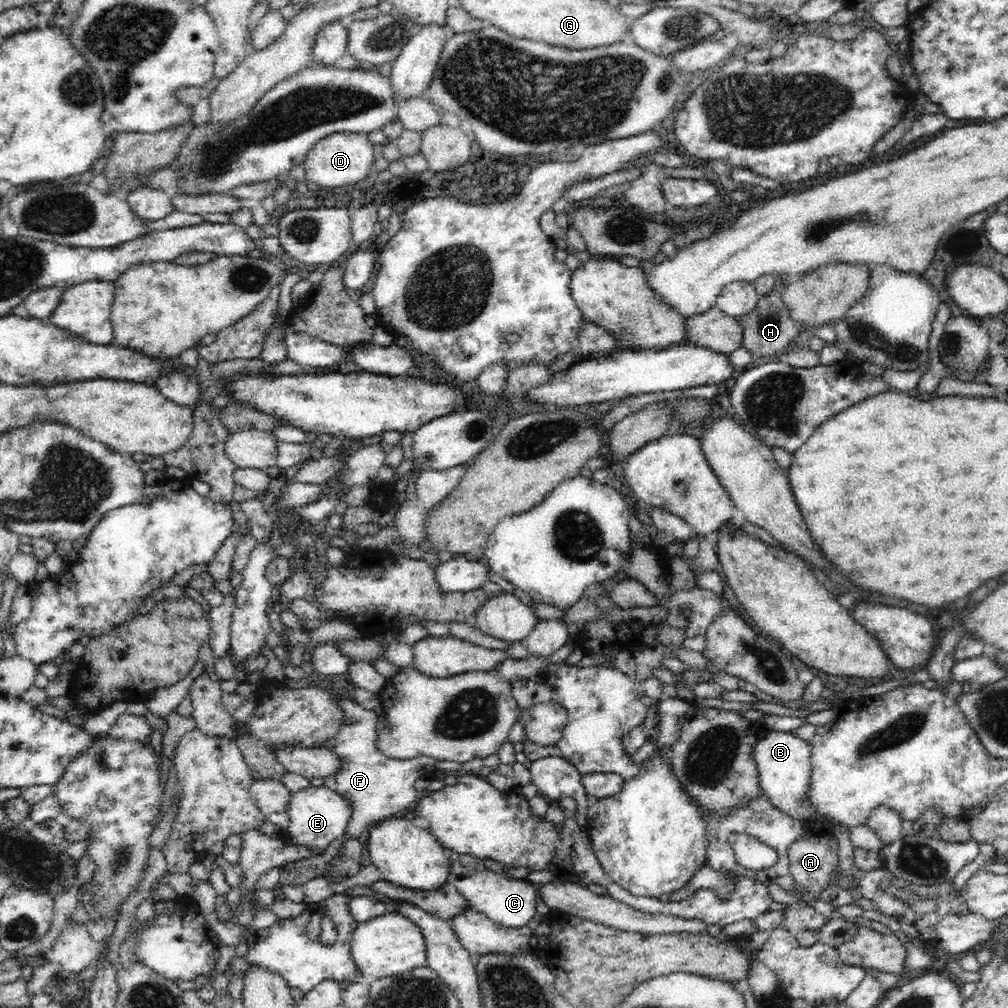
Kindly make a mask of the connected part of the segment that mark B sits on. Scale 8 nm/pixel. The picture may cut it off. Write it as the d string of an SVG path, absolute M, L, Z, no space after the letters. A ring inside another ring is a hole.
M769 732L753 748L753 759L758 769L759 794L764 795L776 808L798 820L816 820L817 810L807 803L807 790L812 770L811 745L800 740L794 732Z

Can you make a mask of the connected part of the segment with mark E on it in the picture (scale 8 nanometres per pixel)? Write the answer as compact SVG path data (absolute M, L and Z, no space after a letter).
M308 785L306 789L293 793L287 806L289 825L281 830L279 839L284 843L293 842L300 846L307 846L313 850L313 854L322 854L330 842L340 838L345 833L346 825L350 820L352 809L349 802L334 790L326 786L313 787Z

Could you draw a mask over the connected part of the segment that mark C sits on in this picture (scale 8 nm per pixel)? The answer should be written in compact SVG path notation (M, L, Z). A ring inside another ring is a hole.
M448 852L450 874L447 883L458 889L468 900L469 906L483 912L494 924L508 928L526 927L536 913L536 892L528 881L515 882L505 874L498 874L486 868L483 859L472 855Z

